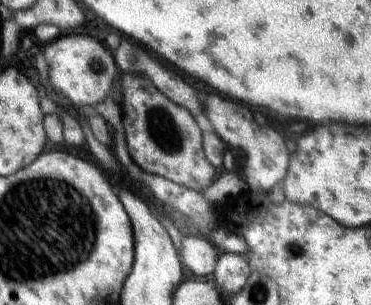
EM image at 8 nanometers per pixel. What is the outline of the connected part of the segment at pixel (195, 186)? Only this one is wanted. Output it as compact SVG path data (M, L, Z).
M123 74L121 90L122 123L131 160L146 173L161 176L194 191L211 186L215 168L209 164L203 152L202 132L205 125L183 106L159 92L154 82L143 74Z

